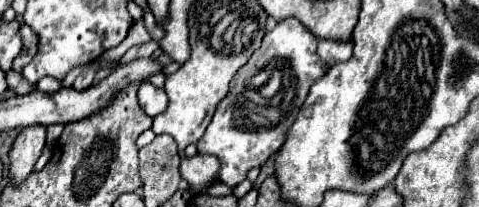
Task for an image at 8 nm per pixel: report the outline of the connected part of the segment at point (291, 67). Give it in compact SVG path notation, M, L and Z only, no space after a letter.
M283 19L263 37L261 47L237 71L229 95L219 103L205 135L197 143L199 153L219 159L219 183L235 187L247 177L249 169L261 167L279 151L311 85L327 71L317 57L317 43L317 37L299 19Z

